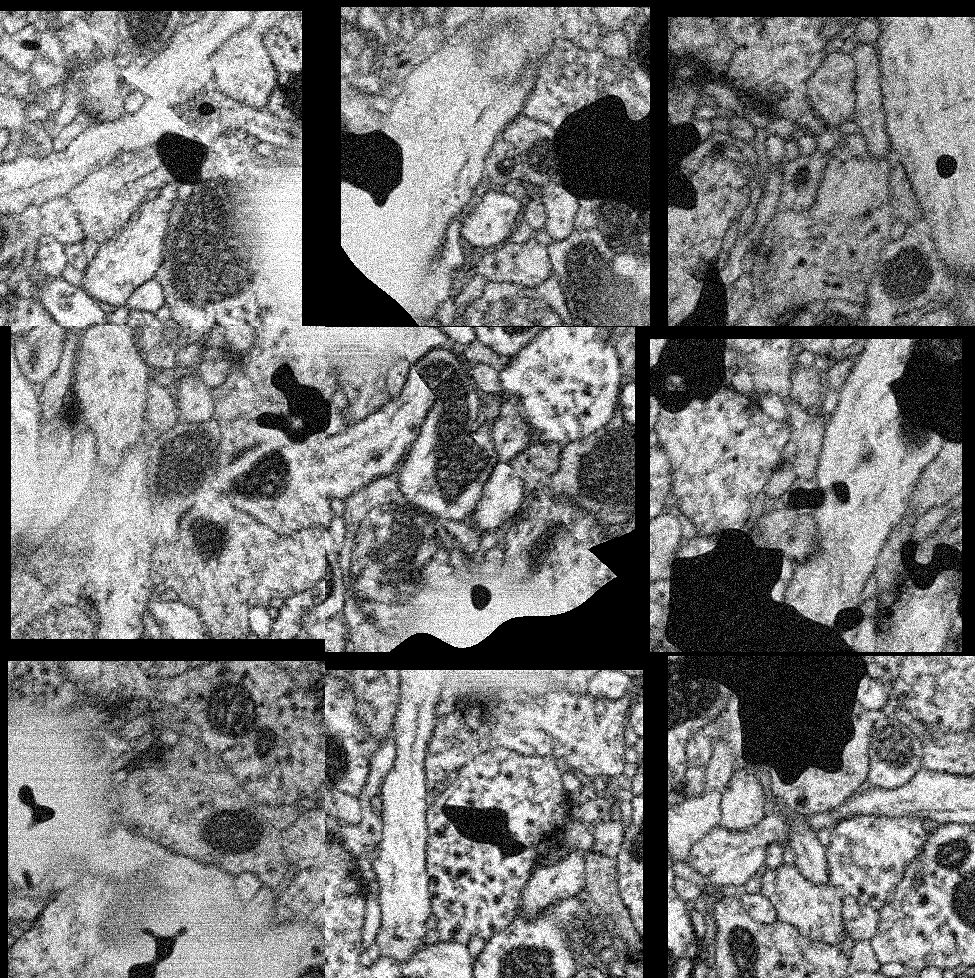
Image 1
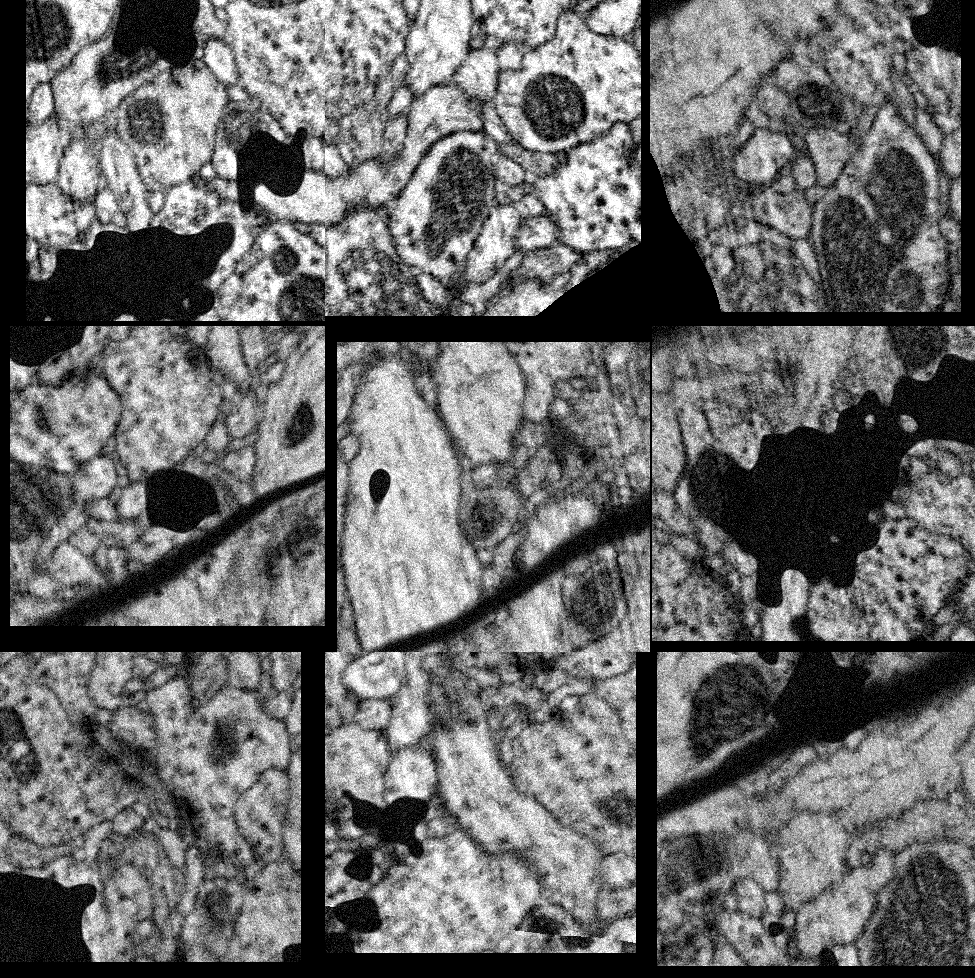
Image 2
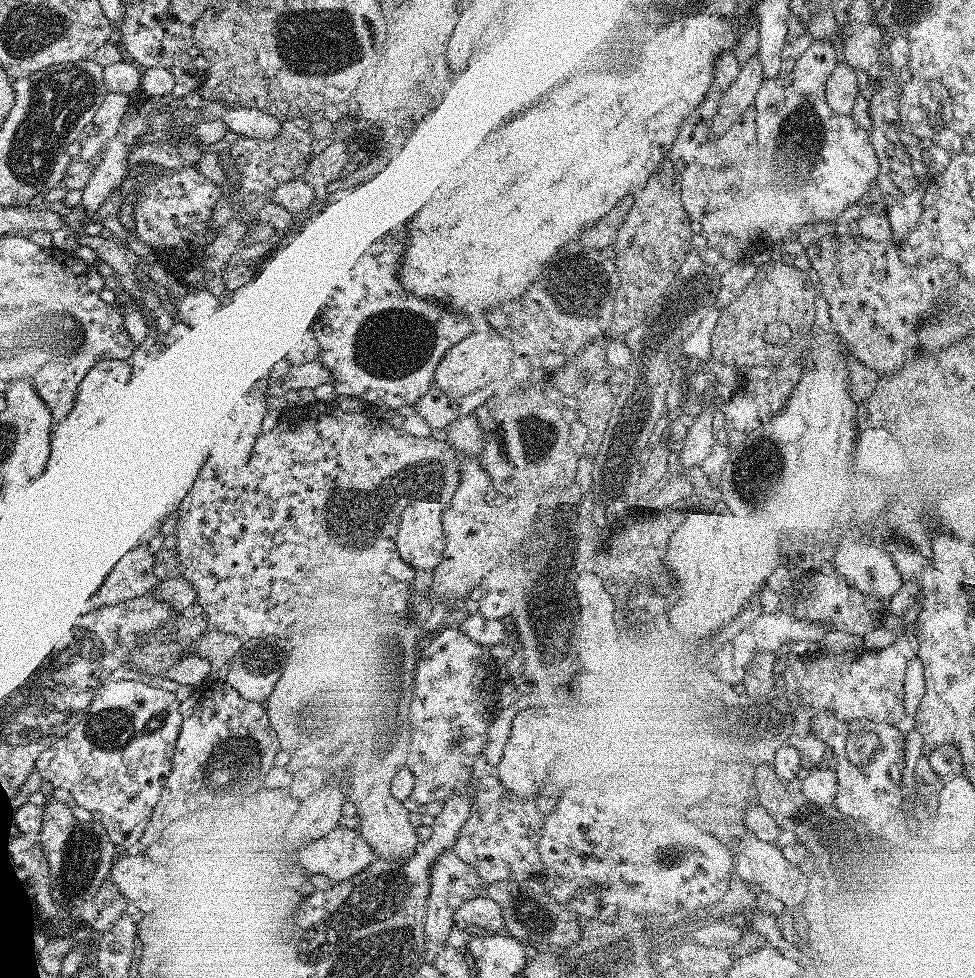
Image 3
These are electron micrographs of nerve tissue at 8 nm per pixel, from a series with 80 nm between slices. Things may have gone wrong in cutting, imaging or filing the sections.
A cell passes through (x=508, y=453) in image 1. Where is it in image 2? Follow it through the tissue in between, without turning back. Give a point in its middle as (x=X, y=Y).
(x=533, y=234)

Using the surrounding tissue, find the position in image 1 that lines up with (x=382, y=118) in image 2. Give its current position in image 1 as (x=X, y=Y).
(x=381, y=378)

